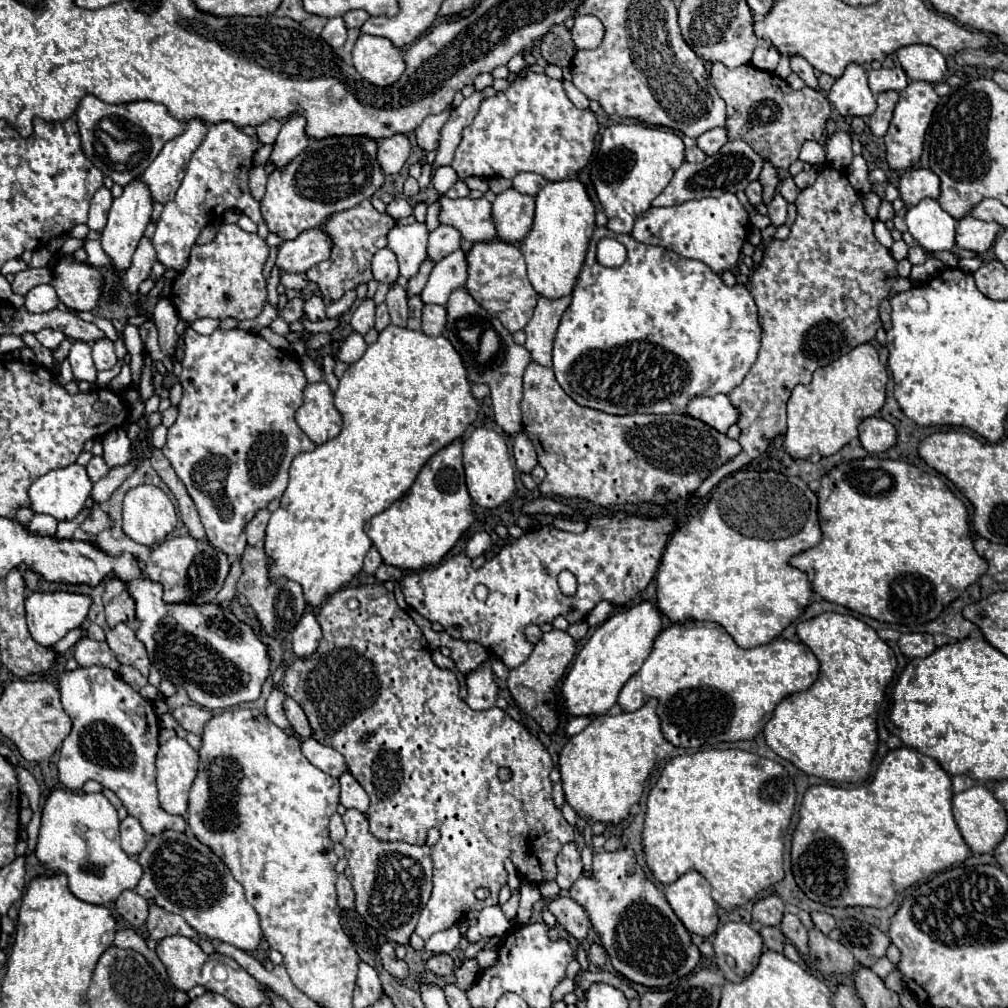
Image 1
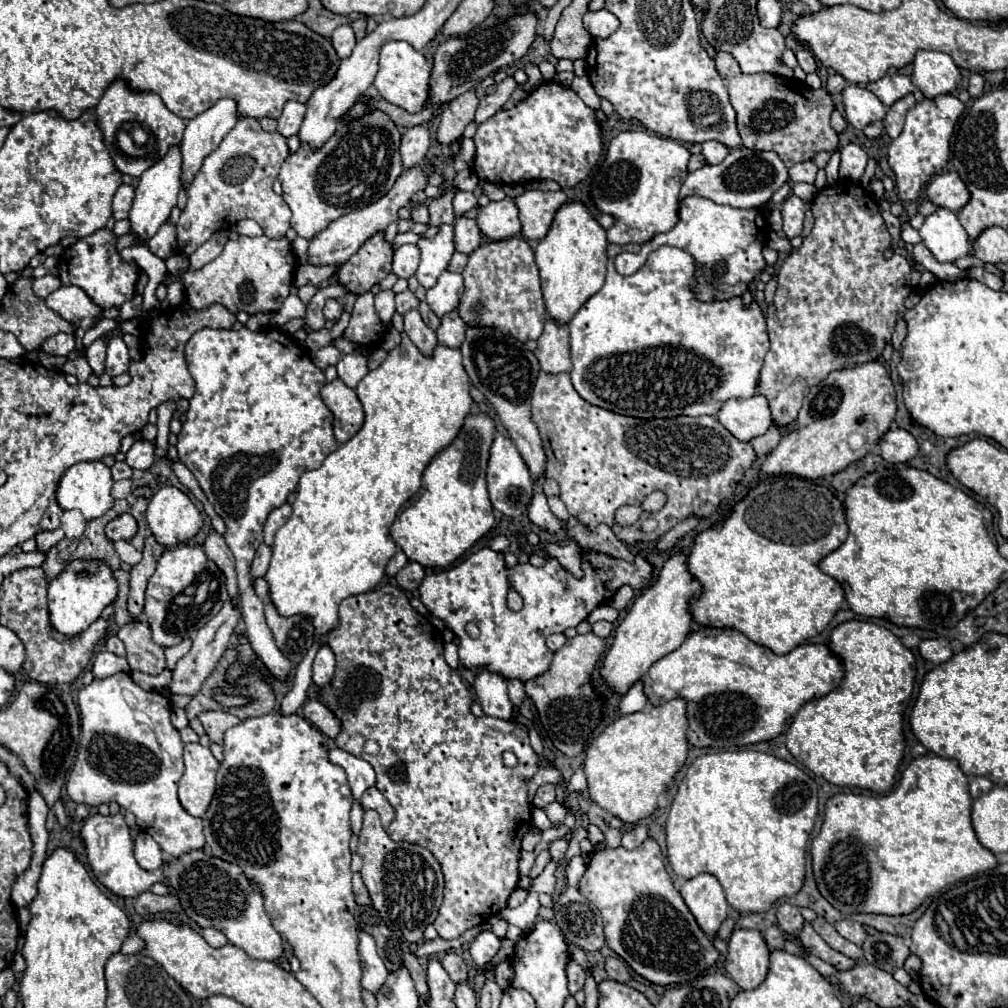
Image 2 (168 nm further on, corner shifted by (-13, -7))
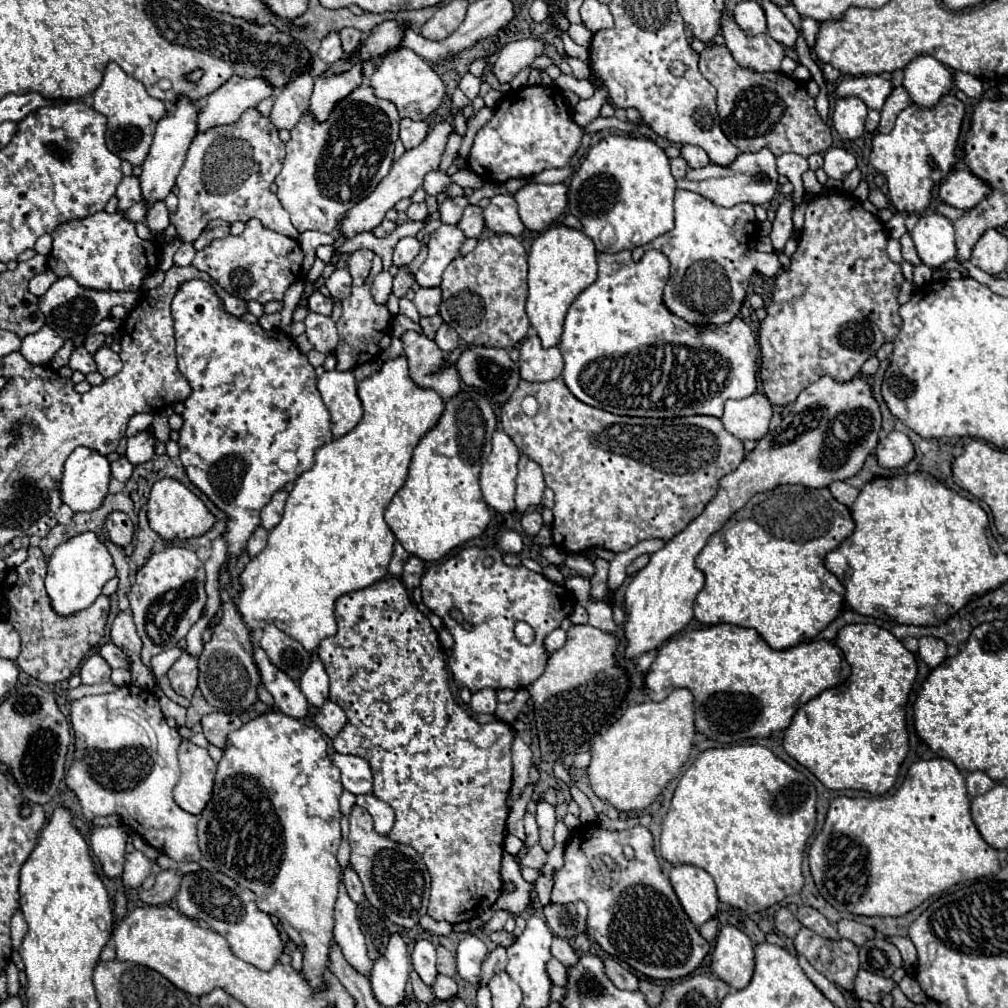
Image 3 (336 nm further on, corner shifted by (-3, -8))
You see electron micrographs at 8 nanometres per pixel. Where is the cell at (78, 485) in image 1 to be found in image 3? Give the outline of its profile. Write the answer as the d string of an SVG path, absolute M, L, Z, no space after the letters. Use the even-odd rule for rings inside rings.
M86 447L74 449L64 463L60 497L74 511L94 511L102 505L110 483L110 463Z

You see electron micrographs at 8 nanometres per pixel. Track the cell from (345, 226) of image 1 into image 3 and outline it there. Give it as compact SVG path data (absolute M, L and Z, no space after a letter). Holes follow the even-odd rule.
M360 249L360 251L354 251L348 261L346 261L346 269L350 271L352 275L352 285L362 285L368 275L370 275L370 269L372 269L372 257L374 253L370 249Z

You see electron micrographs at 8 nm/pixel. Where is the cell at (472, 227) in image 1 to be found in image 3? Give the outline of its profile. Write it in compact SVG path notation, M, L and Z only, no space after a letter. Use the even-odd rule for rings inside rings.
M496 195L490 199L490 205L484 209L484 223L490 231L502 235L520 235L524 231L522 221L518 219L516 201L512 195Z

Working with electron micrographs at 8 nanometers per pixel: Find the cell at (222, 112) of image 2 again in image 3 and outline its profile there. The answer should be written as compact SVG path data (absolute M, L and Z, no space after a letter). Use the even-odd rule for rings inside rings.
M234 75L234 79L226 81L198 105L196 133L236 123L248 107L256 107L272 93L274 89L268 83L262 83L262 79L244 79Z

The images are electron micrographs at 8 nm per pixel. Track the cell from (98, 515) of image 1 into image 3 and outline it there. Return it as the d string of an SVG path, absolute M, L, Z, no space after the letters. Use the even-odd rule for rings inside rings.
M114 511L108 515L106 529L108 529L108 539L118 547L126 547L134 537L134 525L130 517L122 511Z

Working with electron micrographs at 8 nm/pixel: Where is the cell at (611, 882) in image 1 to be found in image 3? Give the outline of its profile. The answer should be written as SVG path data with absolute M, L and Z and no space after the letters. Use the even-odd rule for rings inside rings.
M598 823L576 827L564 851L564 867L556 873L552 889L552 903L572 901L584 901L588 905L586 923L590 939L594 939L608 955L628 963L632 969L644 973L650 979L682 979L690 975L710 951L708 941L690 923L678 897L674 895L670 881L662 875L662 869L654 855L652 833L642 825L626 831L606 831L600 829ZM626 845L634 849L632 859L624 857Z

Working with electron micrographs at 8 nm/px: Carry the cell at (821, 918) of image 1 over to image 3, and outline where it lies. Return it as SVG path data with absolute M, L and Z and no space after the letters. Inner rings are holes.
M840 919L836 923L836 929L838 929L838 935L842 939L850 939L854 945L862 945L866 943L868 939L874 937L874 929L868 927L868 925L862 925L862 923L856 923L856 921L850 921L850 919Z

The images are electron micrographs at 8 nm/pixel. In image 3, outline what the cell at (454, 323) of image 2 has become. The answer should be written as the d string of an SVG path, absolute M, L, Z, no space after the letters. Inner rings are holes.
M442 323L442 325L438 327L434 341L436 341L436 345L438 345L444 353L450 353L450 351L454 351L454 349L460 345L458 333L456 333L448 323Z

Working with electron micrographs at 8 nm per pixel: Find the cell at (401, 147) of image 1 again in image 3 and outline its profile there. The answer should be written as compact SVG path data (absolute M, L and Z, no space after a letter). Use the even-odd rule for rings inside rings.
M402 119L400 121L400 139L406 149L418 147L428 135L428 125L426 121L412 121L412 119Z

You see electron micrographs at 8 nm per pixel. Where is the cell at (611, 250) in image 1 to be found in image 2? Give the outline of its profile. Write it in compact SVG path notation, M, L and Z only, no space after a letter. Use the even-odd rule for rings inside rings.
M688 196L680 204L680 220L670 232L658 234L650 242L642 244L640 254L622 252L615 258L614 264L618 273L628 276L628 274L634 274L644 264L644 260L652 250L658 250L660 246L676 246L692 254L698 266L706 266L706 278L714 276L716 280L716 286L696 286L694 296L700 302L728 300L728 298L742 296L748 284L756 278L756 274L764 270L766 262L762 256L762 248L764 248L768 230L770 228L764 214L758 212L756 208L738 210L732 206L714 204L708 198Z

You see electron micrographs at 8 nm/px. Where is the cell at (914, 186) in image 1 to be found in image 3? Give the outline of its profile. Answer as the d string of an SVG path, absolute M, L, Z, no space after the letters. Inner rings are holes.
M956 169L948 175L946 181L938 185L938 197L942 203L952 205L956 209L970 209L980 203L986 195L988 187L978 177L970 175L966 169Z

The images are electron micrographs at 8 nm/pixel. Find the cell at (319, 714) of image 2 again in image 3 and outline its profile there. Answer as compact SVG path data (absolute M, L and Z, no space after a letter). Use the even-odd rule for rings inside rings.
M326 701L320 709L314 711L312 721L314 721L316 727L320 727L330 739L334 739L334 735L338 735L338 731L344 727L346 715L344 715L344 711L342 711L336 703Z

